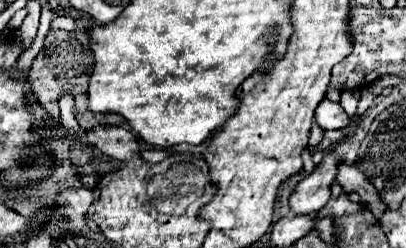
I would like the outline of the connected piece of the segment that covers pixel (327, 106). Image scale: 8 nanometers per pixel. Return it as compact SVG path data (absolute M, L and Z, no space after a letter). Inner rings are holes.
M325 98L315 110L315 122L323 130L341 130L341 128L349 126L349 116L341 108L339 102L331 102Z

